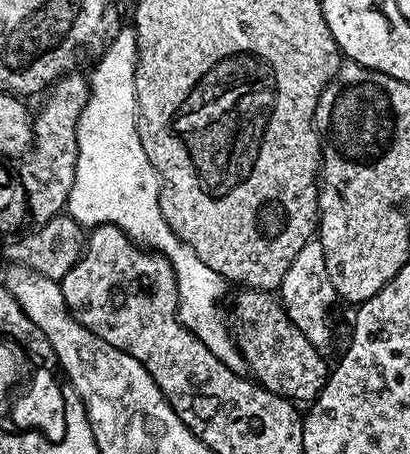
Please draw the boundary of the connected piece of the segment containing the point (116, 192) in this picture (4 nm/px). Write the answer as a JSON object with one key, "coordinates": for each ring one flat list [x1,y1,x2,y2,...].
{"coordinates":[[131,28,120,30,112,35,113,39,108,39,105,55,98,60,93,75,90,73,87,78,89,99,77,121,77,163,67,214,82,228,117,226,142,247,162,254,171,264,177,281,177,317,196,338,211,348,214,356,227,364,227,368,244,375,247,370,245,357,237,349,227,325,226,311,225,314,221,311,220,298,227,289,225,279,215,272,215,268,207,268,207,264,195,256,195,248,179,240,179,236,171,232,167,220,163,220,159,208,161,182,151,160,147,160,147,152,143,152,137,131,137,33]]}

